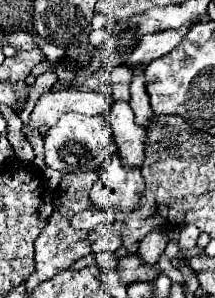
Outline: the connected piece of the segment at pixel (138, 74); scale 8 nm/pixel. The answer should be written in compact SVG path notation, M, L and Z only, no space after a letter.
M143 67L133 69L133 73L135 73L135 77L133 77L131 85L129 85L129 89L131 89L131 101L129 101L129 105L131 105L133 113L135 113L135 121L137 121L141 127L147 127L147 125L149 125L149 117L153 115L153 109L151 109L151 105L149 105L149 95L147 95L147 91L145 91Z

